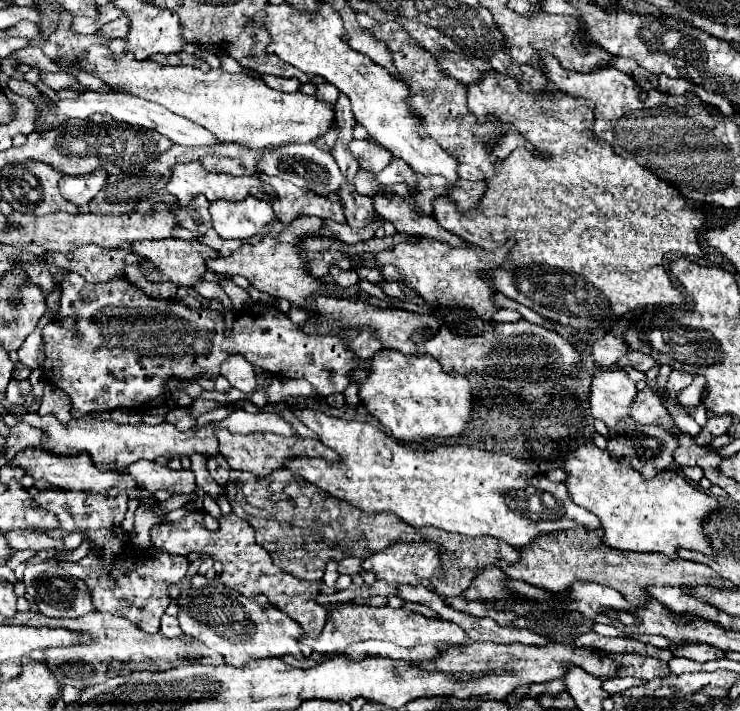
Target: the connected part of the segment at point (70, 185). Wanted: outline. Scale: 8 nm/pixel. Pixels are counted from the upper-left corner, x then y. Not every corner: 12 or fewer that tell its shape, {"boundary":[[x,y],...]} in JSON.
{"boundary":[[107,173],[63,175],[65,199],[86,210],[105,185]]}

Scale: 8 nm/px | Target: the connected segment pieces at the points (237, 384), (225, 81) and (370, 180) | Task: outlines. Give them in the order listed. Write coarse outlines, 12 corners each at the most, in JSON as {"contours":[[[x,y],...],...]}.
{"contours":[[[231,355],[221,375],[243,393],[255,391],[255,369],[243,355]],[[89,47],[59,59],[219,141],[311,143],[315,97],[261,79]],[[367,169],[357,173],[355,187],[361,195],[375,195],[383,185]]]}

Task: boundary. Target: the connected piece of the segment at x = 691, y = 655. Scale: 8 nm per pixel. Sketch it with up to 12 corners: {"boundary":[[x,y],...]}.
{"boundary":[[711,645],[673,647],[673,655],[699,663],[723,657],[723,651]]}

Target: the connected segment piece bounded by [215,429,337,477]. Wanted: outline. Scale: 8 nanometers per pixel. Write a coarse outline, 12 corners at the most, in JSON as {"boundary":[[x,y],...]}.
{"boundary":[[215,429],[231,469],[259,477],[283,459],[337,457],[317,439]]}

